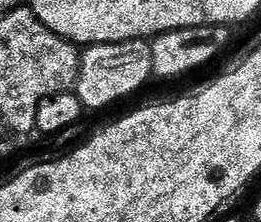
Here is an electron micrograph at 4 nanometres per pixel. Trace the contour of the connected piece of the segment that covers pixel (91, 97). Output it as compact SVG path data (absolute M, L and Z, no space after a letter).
M131 39L125 43L93 43L80 56L80 76L74 94L89 112L100 111L119 99L128 99L147 85L152 73L152 45L147 39Z

